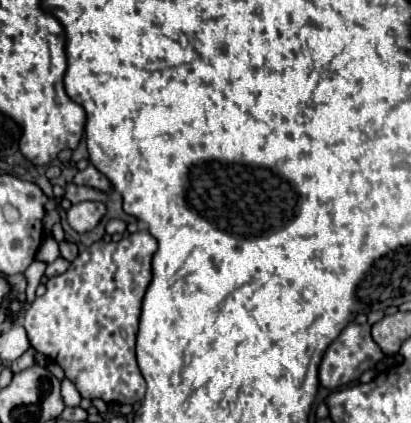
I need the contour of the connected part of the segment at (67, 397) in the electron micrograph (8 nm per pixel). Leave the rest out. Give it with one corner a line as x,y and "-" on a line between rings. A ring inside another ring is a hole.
65,378
63,384
61,384
61,395
63,402
65,402
67,406
79,406
79,402
81,402
81,394
79,394
77,388
73,386
73,382
69,382
67,378

